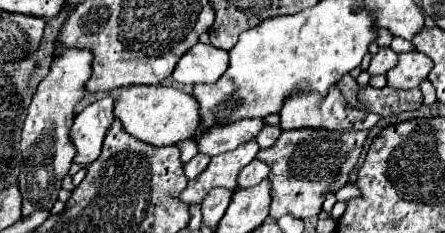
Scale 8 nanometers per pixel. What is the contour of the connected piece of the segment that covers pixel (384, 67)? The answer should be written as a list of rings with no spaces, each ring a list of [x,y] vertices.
[[[379,48],[379,52],[371,58],[371,66],[369,66],[369,74],[375,76],[375,74],[385,74],[389,72],[395,64],[397,64],[397,52],[393,52],[391,48]]]

